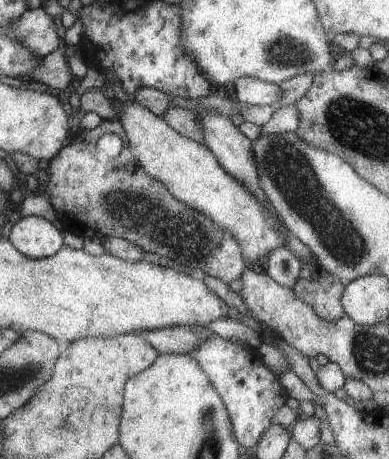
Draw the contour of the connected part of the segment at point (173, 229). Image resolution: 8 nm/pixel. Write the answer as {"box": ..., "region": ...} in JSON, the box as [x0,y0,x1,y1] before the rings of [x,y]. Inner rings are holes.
{"box":[33,120,244,285],"region":[[[102,120],[100,124],[94,129],[79,129],[75,128],[72,143],[68,143],[66,147],[63,147],[62,150],[59,151],[58,154],[55,155],[54,159],[49,161],[47,165],[48,180],[46,185],[40,189],[40,193],[33,193],[34,195],[44,195],[44,197],[48,197],[48,201],[50,201],[50,205],[56,211],[57,219],[59,221],[64,221],[64,227],[66,227],[65,231],[69,231],[70,233],[74,233],[74,235],[80,235],[82,239],[84,239],[90,246],[96,241],[102,238],[110,238],[110,237],[118,237],[120,239],[129,241],[132,245],[136,245],[136,247],[140,247],[140,249],[144,251],[148,251],[148,253],[156,253],[159,257],[166,257],[166,259],[172,259],[172,261],[176,261],[176,263],[190,269],[191,271],[197,272],[199,275],[209,275],[214,279],[219,279],[222,283],[229,285],[231,281],[234,279],[238,279],[241,277],[241,274],[244,271],[244,256],[243,251],[240,248],[239,241],[236,240],[235,236],[229,235],[228,231],[224,231],[223,228],[216,227],[214,223],[212,223],[212,219],[208,219],[206,215],[203,215],[202,212],[196,211],[195,208],[188,207],[187,204],[180,203],[175,196],[168,191],[167,186],[163,183],[160,183],[159,180],[149,176],[147,172],[143,170],[141,165],[139,164],[139,160],[136,159],[135,154],[131,151],[132,147],[128,143],[128,139],[126,139],[126,133],[124,133],[124,128],[122,124],[117,120]],[[104,133],[114,133],[114,135],[118,135],[121,141],[121,150],[118,155],[114,158],[108,158],[107,161],[100,161],[96,159],[95,149],[96,149],[96,140]]]}

